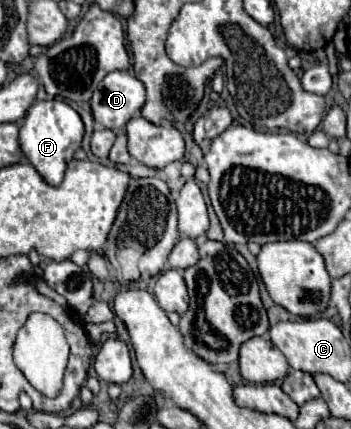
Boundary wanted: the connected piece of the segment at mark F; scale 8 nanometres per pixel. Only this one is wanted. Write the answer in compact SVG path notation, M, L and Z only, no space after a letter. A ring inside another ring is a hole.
M46 100L46 102L34 102L22 124L20 124L20 148L24 152L24 156L30 160L30 164L38 170L38 174L50 184L50 186L58 186L64 178L64 170L68 166L68 162L72 160L74 152L80 148L82 144L82 134L84 134L84 124L82 118L78 116L78 112L68 106L62 100Z

